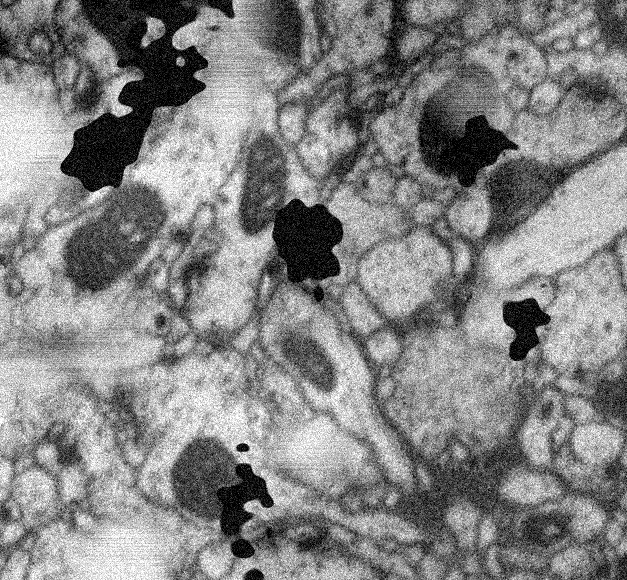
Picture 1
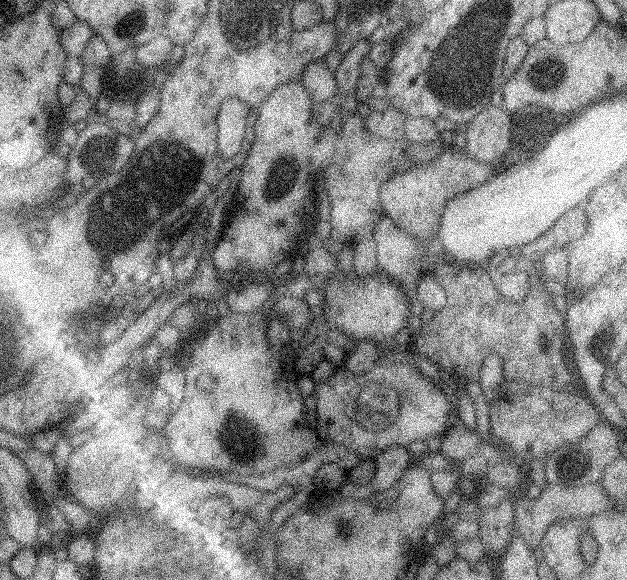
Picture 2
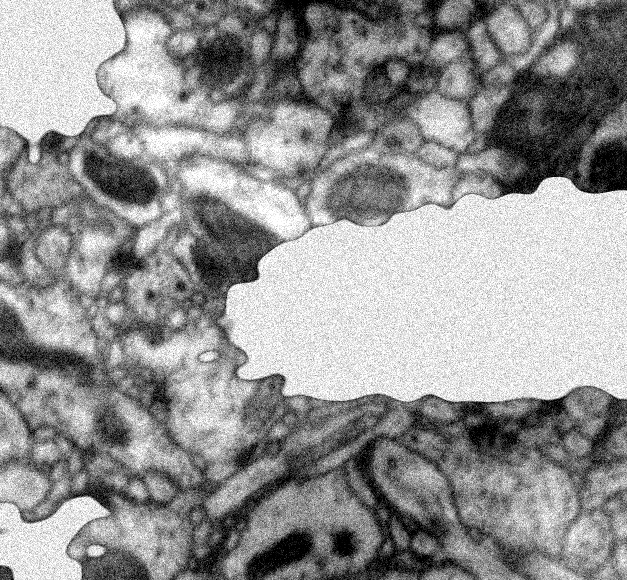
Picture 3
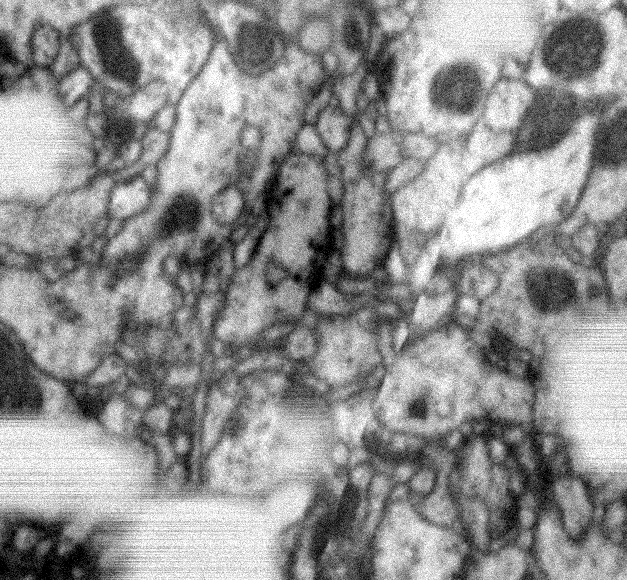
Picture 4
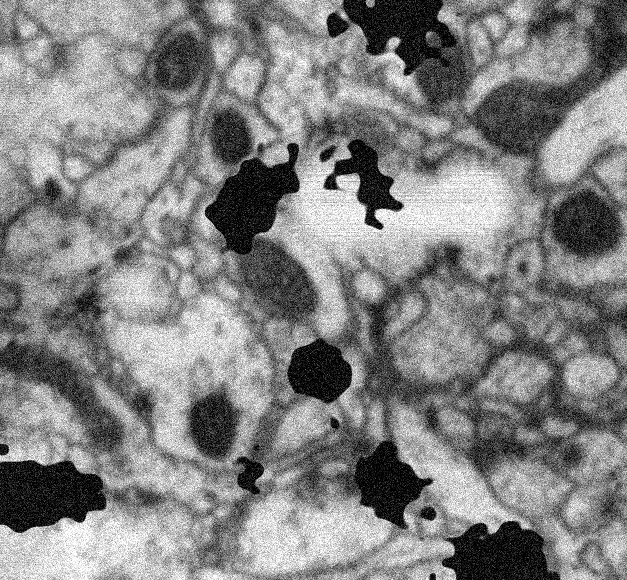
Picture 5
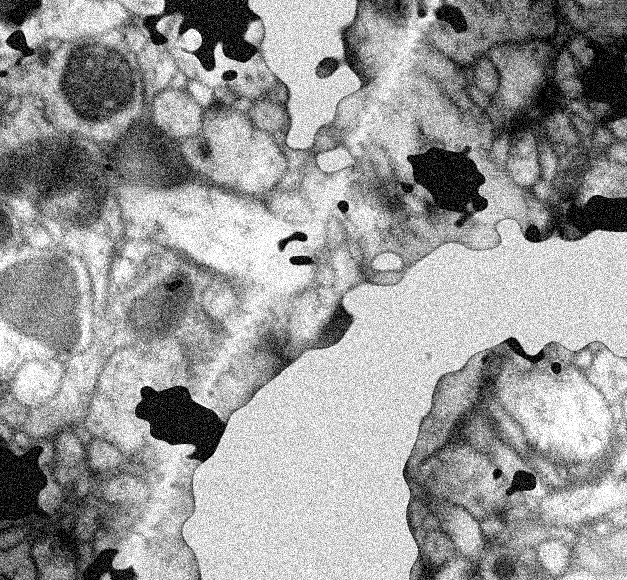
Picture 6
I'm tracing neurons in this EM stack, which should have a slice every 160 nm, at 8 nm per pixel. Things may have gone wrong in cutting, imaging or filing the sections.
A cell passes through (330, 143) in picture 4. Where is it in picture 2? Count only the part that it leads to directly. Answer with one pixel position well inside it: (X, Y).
(318, 80)

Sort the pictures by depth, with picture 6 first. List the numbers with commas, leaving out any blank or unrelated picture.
6, 4, 2, 1, 5, 3

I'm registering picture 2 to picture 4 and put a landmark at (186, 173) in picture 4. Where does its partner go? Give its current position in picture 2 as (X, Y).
(172, 139)

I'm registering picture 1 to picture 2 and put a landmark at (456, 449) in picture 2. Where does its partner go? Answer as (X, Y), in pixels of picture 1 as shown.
(413, 512)

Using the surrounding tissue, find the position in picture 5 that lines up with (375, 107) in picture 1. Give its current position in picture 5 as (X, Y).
(336, 71)

